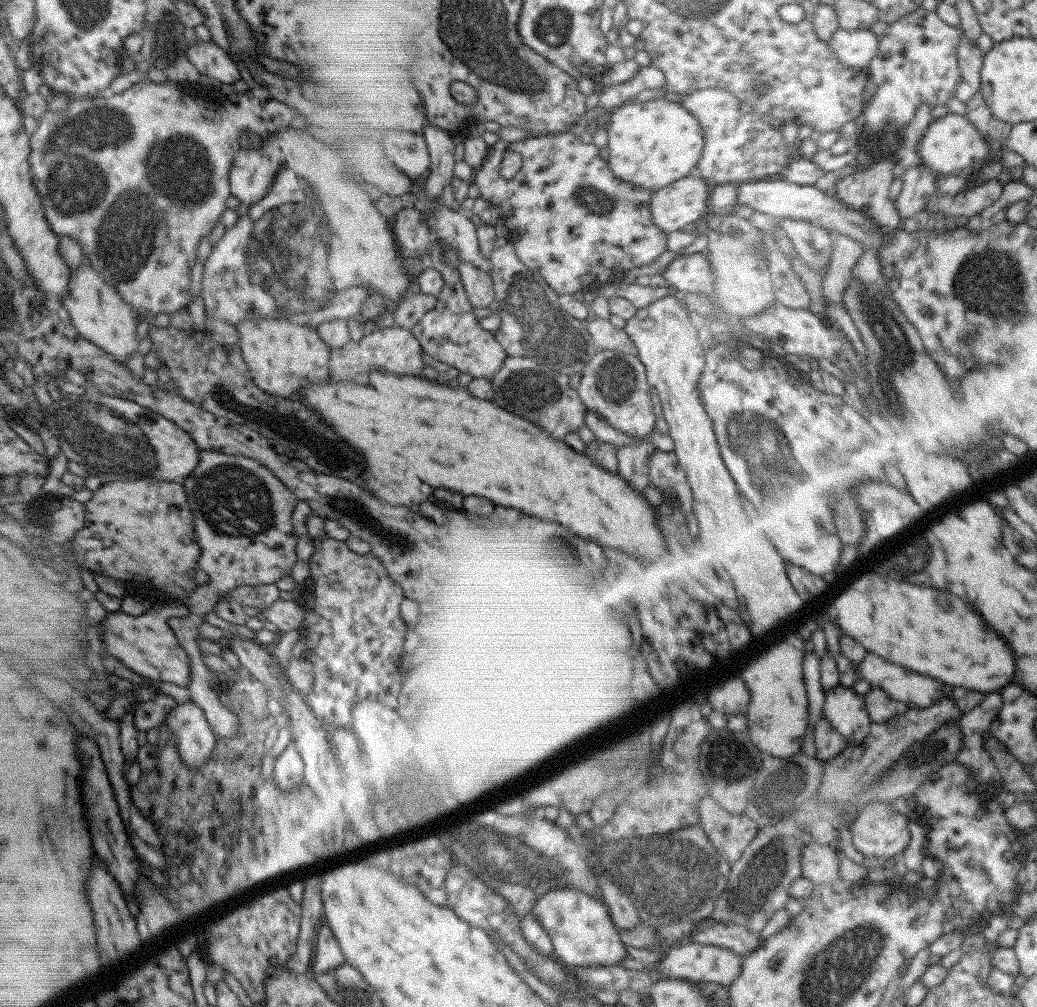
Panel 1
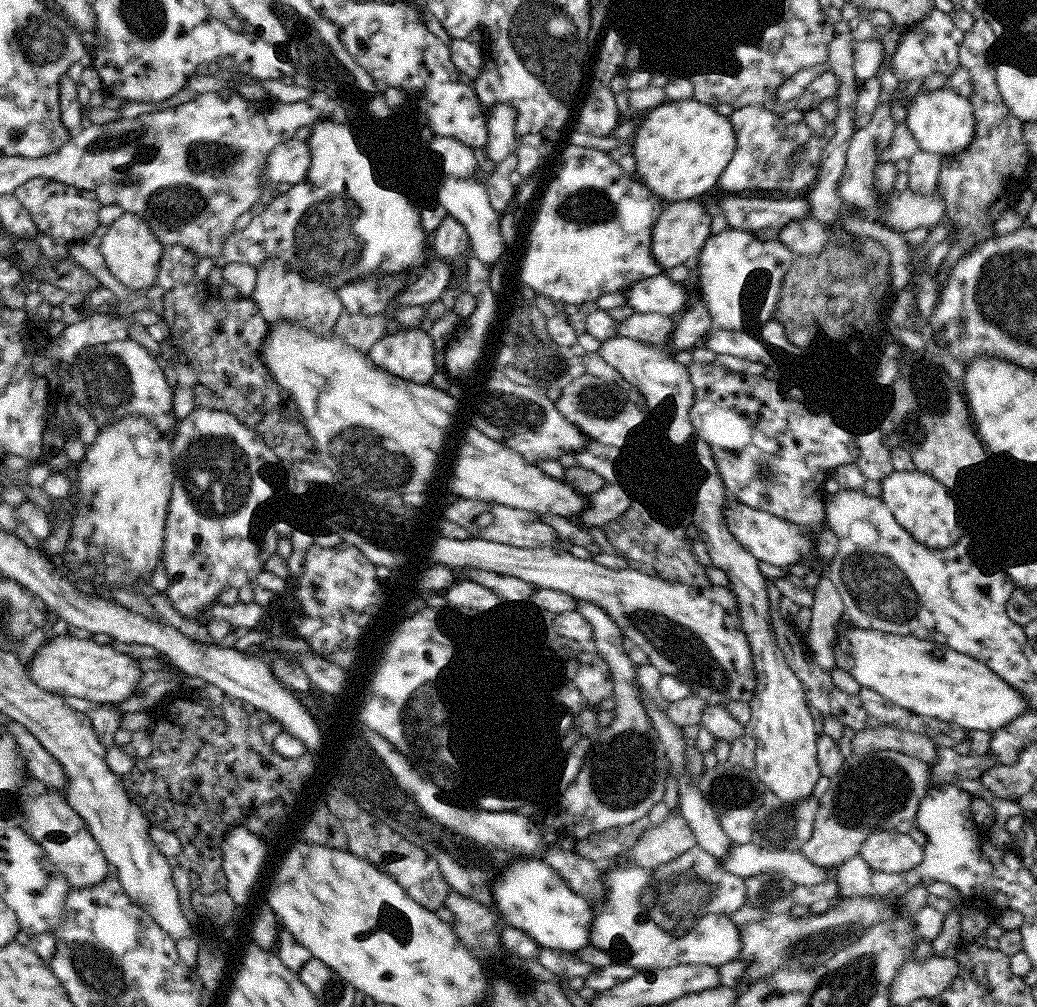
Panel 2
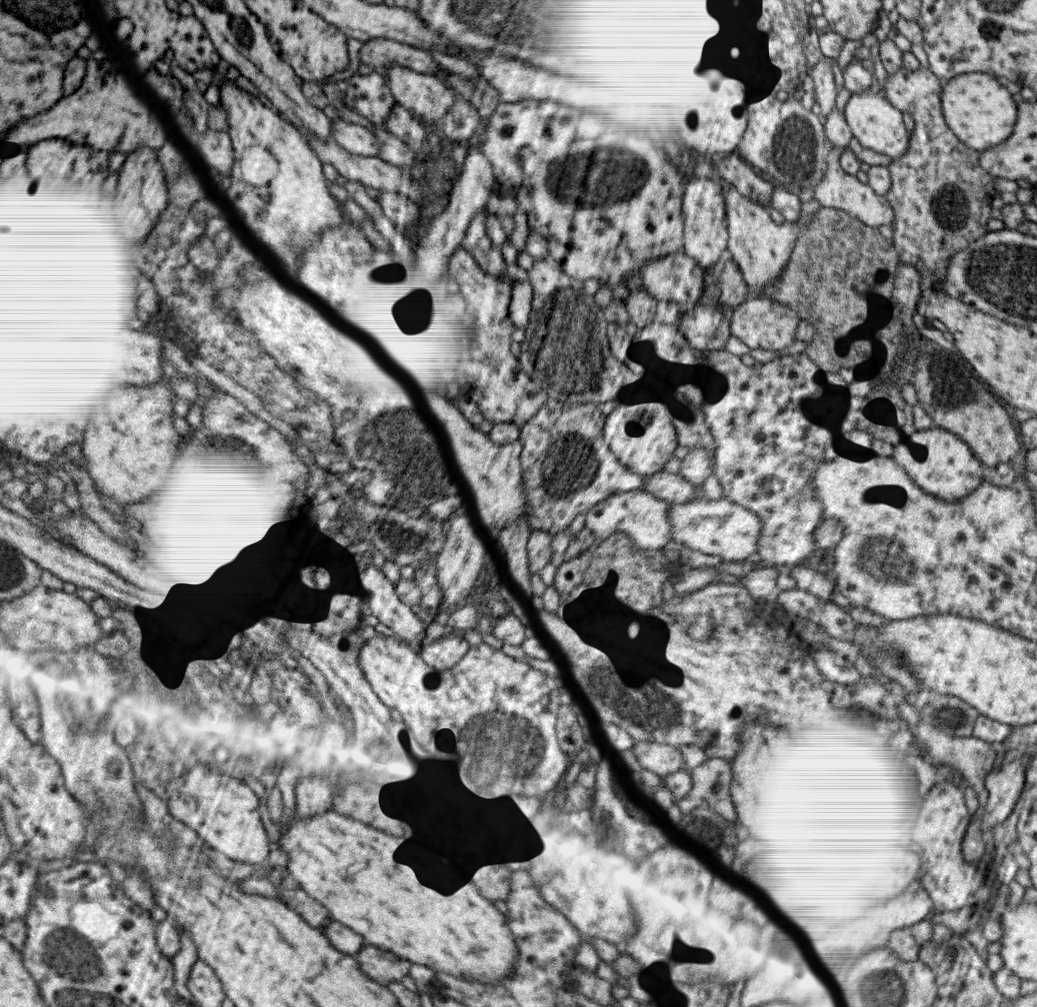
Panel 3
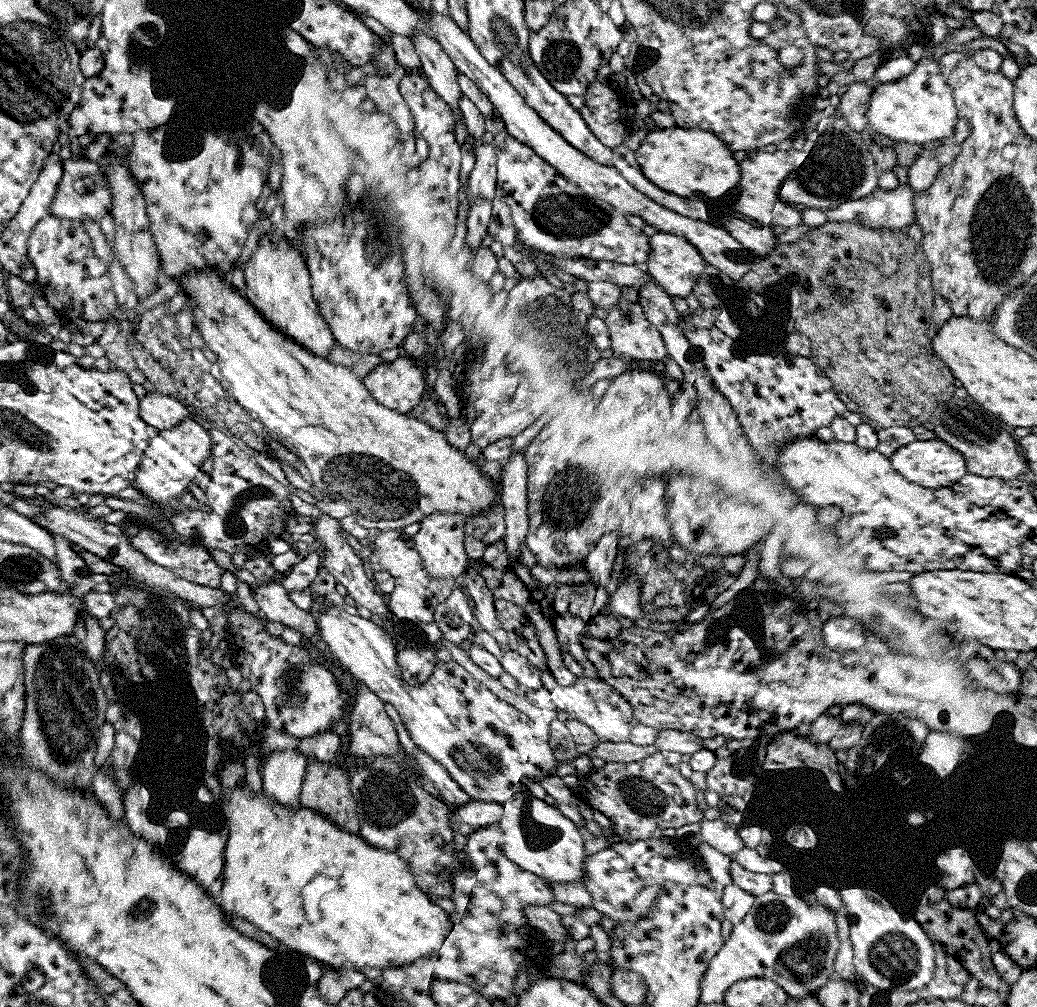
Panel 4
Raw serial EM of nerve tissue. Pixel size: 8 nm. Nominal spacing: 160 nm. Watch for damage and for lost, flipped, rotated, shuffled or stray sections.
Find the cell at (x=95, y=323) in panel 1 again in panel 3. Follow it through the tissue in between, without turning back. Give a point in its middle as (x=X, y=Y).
(x=142, y=199)

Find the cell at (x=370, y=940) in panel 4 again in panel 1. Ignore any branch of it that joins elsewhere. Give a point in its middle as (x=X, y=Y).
(x=421, y=962)

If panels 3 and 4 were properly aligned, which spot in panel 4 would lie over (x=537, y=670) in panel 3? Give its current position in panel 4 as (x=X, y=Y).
(x=518, y=706)

